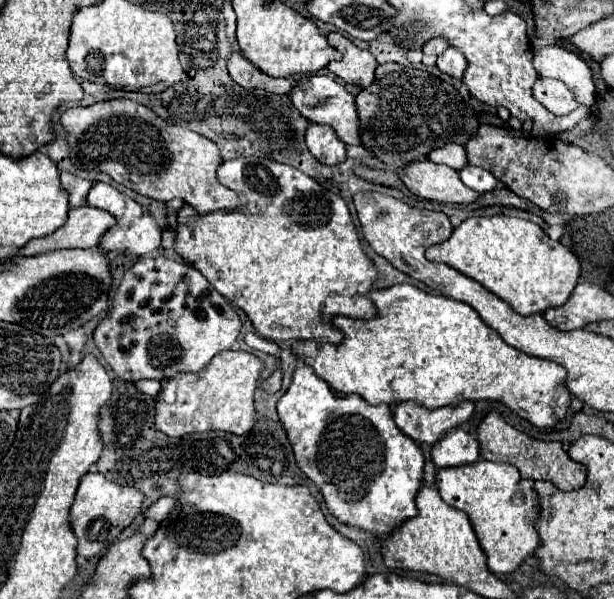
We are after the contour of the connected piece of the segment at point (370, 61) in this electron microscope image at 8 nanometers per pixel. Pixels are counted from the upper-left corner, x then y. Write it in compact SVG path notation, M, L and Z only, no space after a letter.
M329 33L327 41L331 47L341 51L341 55L343 55L339 61L331 61L327 65L327 69L331 73L341 77L345 83L353 83L359 87L367 87L373 83L373 79L375 79L373 73L375 73L377 61L369 51L359 49L341 33Z

